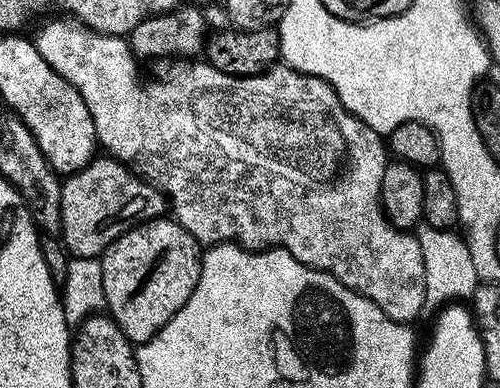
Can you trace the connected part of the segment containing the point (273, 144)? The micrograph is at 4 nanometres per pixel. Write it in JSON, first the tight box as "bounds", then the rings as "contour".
{"bounds":[34,18,426,322],"contour":[[[75,18],[63,19],[50,21],[37,36],[34,36],[38,54],[42,54],[42,58],[50,62],[53,70],[62,78],[66,78],[66,82],[70,82],[70,86],[74,86],[78,94],[82,94],[82,102],[86,102],[86,110],[90,110],[90,118],[94,118],[99,147],[113,160],[128,165],[133,172],[156,185],[164,193],[176,223],[181,224],[196,239],[197,244],[215,246],[231,242],[249,250],[284,248],[291,256],[298,258],[298,262],[330,273],[334,278],[338,278],[338,282],[342,282],[342,286],[374,302],[374,306],[378,306],[378,310],[385,312],[391,320],[412,322],[416,315],[425,311],[426,266],[423,264],[422,246],[411,231],[394,227],[380,206],[380,187],[386,163],[385,141],[381,133],[366,126],[366,122],[362,122],[357,116],[350,114],[346,106],[342,106],[338,94],[325,80],[295,72],[287,66],[270,68],[257,76],[227,76],[207,62],[172,62],[157,80],[148,80],[143,84],[140,81],[140,72],[136,69],[137,57],[133,56],[129,41],[125,37],[101,36]]]}

